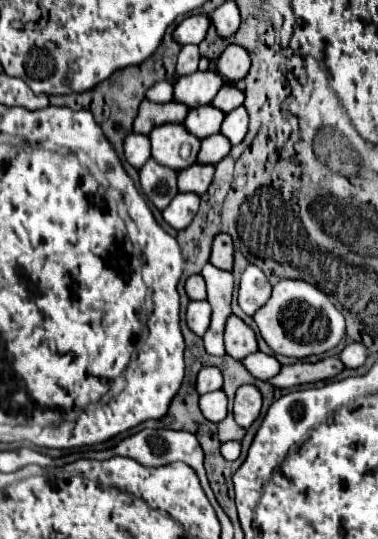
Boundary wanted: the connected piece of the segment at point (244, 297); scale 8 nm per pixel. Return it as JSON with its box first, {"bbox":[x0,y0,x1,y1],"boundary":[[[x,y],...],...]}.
{"bbox":[237,265,271,315],"boundary":[[[247,265],[241,275],[241,281],[239,281],[239,297],[237,297],[239,307],[247,315],[253,315],[259,307],[263,307],[263,303],[269,299],[269,295],[271,295],[271,285],[269,285],[265,273],[259,267]]]}

